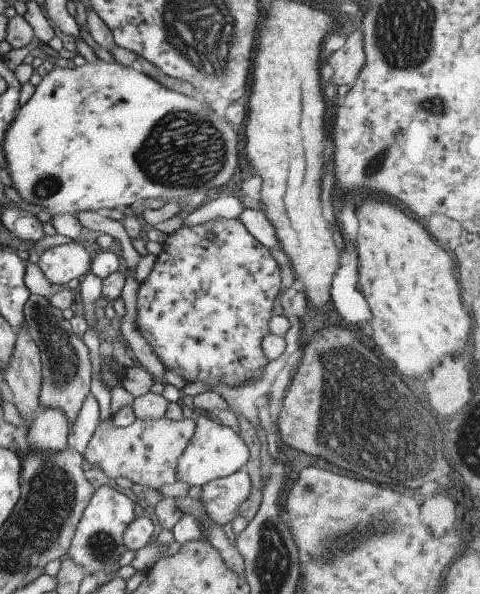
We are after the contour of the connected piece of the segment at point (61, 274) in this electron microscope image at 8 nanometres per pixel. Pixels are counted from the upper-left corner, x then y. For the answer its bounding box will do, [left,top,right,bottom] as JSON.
[36,242,91,285]

